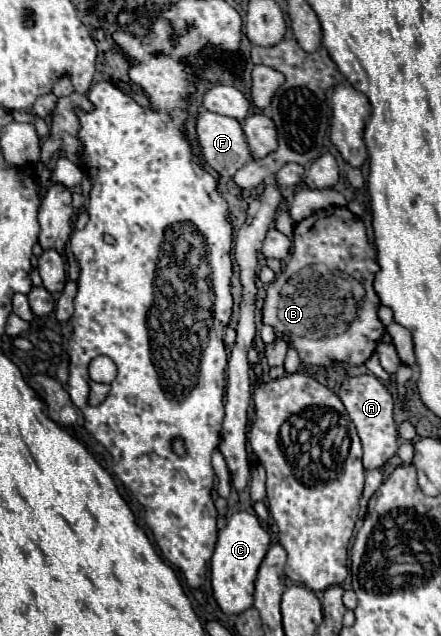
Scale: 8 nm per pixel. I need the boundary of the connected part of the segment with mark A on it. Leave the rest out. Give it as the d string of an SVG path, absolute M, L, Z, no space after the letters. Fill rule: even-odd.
M359 375L359 377L351 377L349 381L345 381L339 389L339 399L343 401L349 419L353 421L361 445L363 445L363 469L365 471L373 471L383 467L399 449L399 435L397 435L397 427L393 421L393 407L395 407L395 399L391 397L391 393L387 391L387 387L369 375Z

